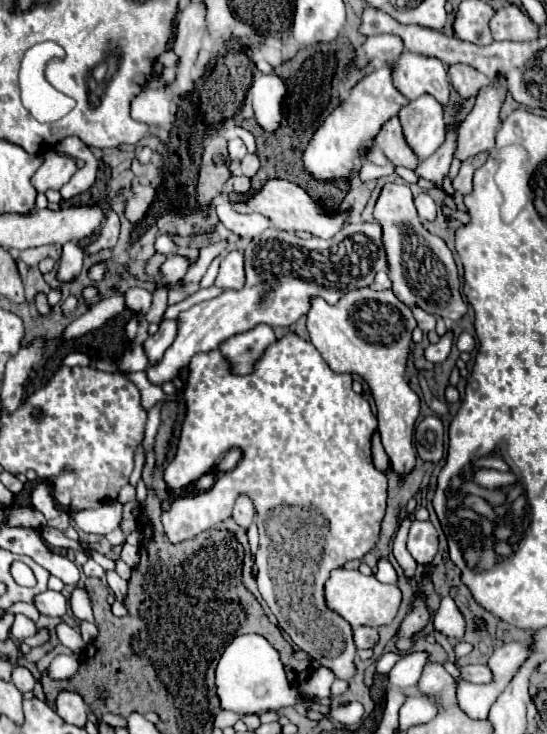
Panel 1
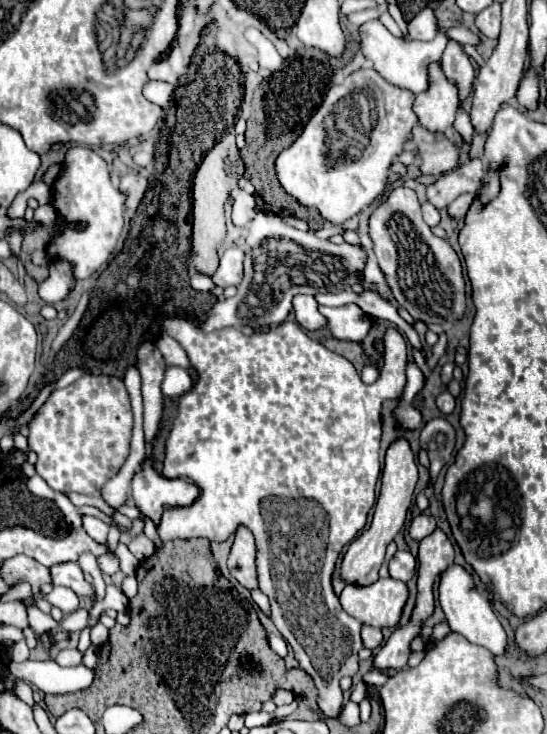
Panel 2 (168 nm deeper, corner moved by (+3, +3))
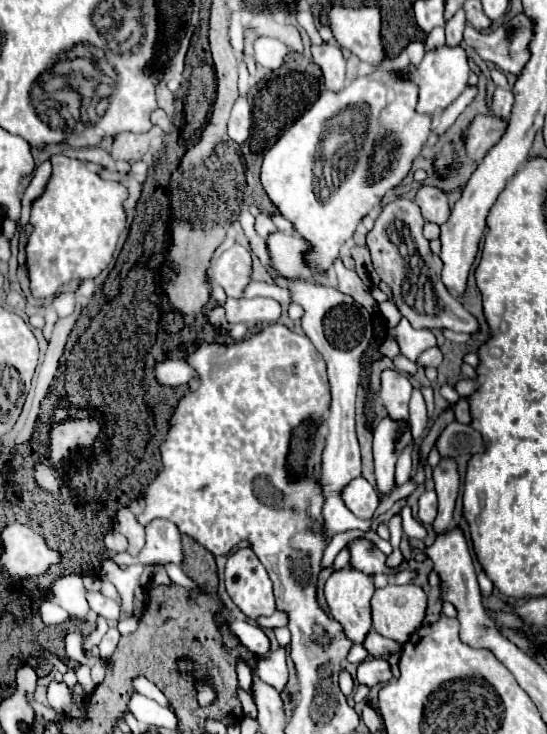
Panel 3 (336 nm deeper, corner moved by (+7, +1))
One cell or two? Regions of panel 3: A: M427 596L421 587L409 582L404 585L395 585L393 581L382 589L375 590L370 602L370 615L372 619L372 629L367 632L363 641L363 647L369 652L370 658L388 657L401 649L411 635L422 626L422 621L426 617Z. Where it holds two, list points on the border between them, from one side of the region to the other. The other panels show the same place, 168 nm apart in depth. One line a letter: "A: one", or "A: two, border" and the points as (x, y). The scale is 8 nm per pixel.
A: two, border (372, 629), (395, 640), (400, 645)

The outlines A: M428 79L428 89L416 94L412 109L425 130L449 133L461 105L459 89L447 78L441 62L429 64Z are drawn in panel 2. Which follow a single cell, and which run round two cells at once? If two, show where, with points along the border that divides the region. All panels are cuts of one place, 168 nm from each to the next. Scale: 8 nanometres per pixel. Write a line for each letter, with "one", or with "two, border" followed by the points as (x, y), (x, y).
A: one

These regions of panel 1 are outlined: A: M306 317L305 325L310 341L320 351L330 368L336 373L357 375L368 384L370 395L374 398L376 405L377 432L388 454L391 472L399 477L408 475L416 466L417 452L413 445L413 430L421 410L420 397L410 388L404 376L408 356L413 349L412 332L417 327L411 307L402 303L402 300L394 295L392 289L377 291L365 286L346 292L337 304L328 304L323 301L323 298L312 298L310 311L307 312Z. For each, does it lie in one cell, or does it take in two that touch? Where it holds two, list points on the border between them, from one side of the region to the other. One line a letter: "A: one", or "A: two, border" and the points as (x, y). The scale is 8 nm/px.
A: one

